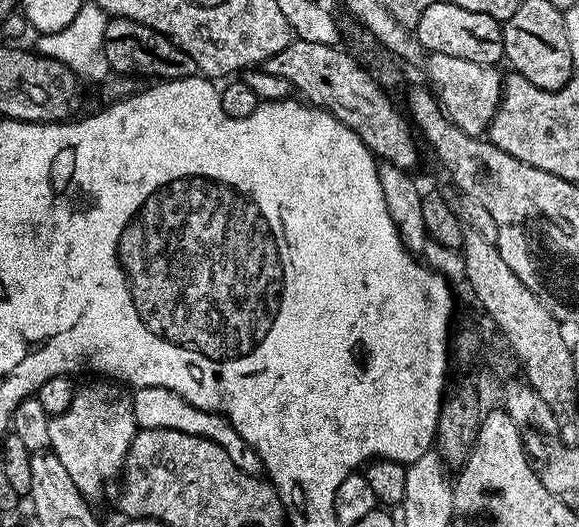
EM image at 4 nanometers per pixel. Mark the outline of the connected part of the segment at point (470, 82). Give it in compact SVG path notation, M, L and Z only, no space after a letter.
M429 53L424 61L425 73L429 76L428 84L435 90L446 117L467 136L481 137L488 130L495 111L501 105L503 73L500 73L500 68L471 63L467 59L458 59L456 55L442 53Z

